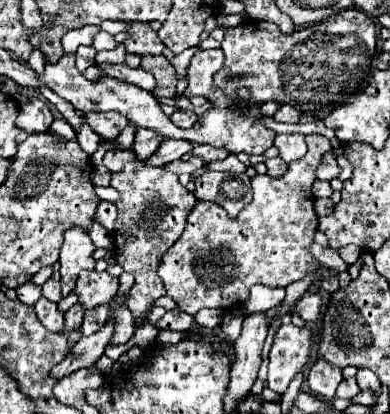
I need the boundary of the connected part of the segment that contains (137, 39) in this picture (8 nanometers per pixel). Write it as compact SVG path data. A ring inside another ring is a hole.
M131 22L127 26L127 38L125 38L125 48L127 52L133 52L137 56L141 54L161 54L165 46L161 46L161 40L157 38L157 32L151 30L149 24L145 22Z

